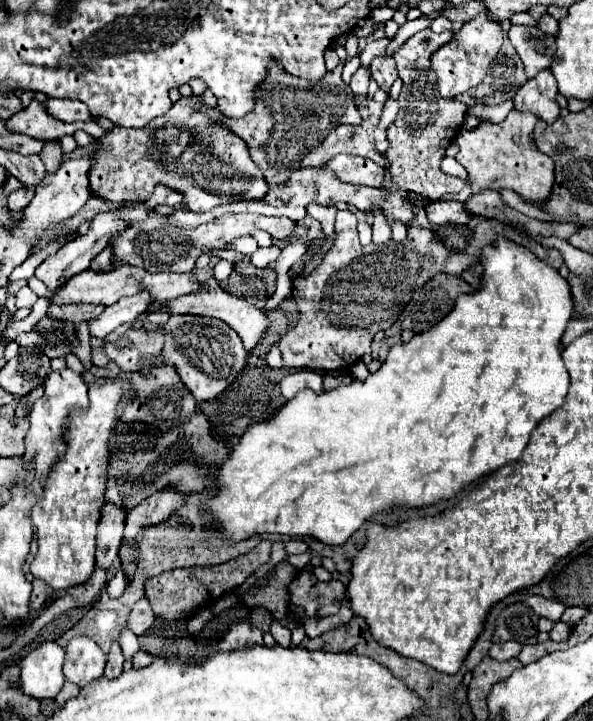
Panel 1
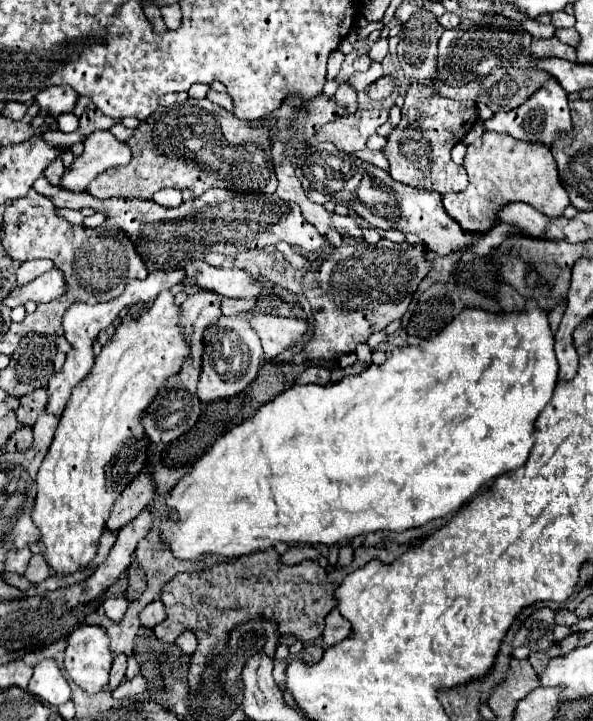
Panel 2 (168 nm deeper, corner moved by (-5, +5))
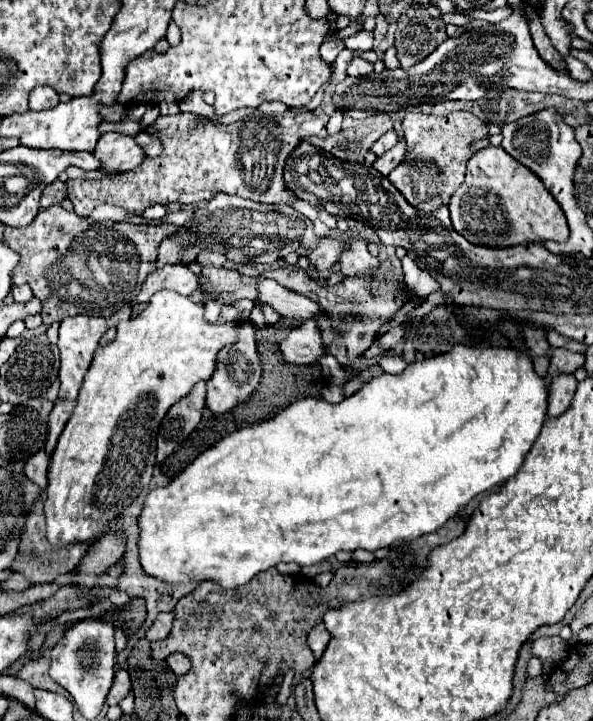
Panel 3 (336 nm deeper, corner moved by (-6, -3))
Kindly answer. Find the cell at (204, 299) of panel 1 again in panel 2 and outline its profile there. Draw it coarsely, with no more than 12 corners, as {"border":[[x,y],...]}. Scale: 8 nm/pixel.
{"border":[[243,312],[265,358],[283,354],[309,328],[307,320]]}

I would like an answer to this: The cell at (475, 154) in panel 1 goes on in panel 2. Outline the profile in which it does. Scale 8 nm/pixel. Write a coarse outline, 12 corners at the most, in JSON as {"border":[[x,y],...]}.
{"border":[[485,132],[469,184],[443,196],[467,232],[527,202],[549,218],[571,204],[551,150]]}

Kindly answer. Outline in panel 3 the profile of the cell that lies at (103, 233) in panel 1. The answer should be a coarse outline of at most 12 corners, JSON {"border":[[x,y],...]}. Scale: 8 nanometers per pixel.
{"border":[[12,286],[14,302],[28,302],[34,294],[32,288]]}

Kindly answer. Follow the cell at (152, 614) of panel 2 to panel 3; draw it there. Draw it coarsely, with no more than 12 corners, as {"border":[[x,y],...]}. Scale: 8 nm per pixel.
{"border":[[162,612],[148,628],[150,642],[170,634],[172,612]]}

